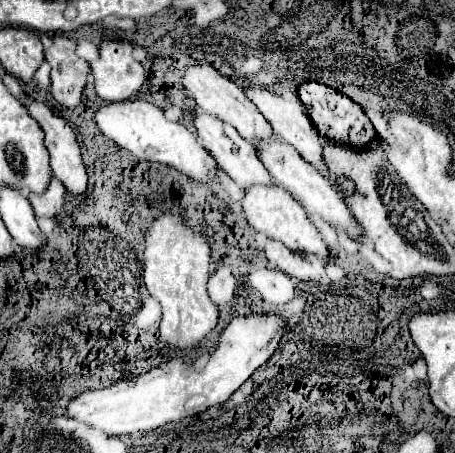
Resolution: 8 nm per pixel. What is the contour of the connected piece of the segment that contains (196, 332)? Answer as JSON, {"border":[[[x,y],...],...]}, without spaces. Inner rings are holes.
{"border":[[[167,209],[145,233],[143,279],[149,293],[161,303],[161,337],[169,345],[189,351],[203,345],[205,337],[217,325],[217,307],[207,295],[211,247],[201,229],[187,223],[183,209]]]}

